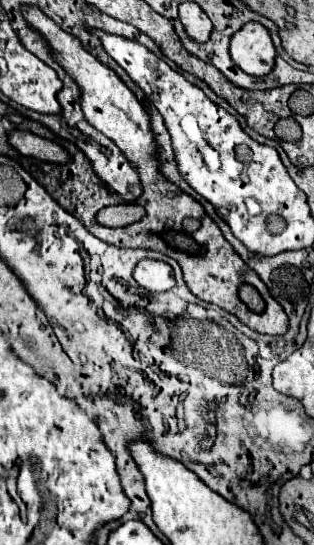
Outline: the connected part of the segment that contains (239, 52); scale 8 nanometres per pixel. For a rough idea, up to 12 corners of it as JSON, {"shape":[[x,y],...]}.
{"shape":[[249,23],[231,37],[233,63],[253,77],[271,73],[269,31]]}

